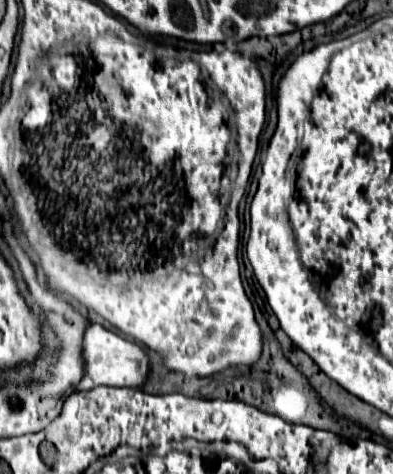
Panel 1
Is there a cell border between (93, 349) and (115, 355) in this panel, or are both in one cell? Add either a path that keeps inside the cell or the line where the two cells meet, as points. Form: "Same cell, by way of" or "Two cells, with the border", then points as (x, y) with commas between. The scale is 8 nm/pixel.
Same cell, by way of (104, 351)

